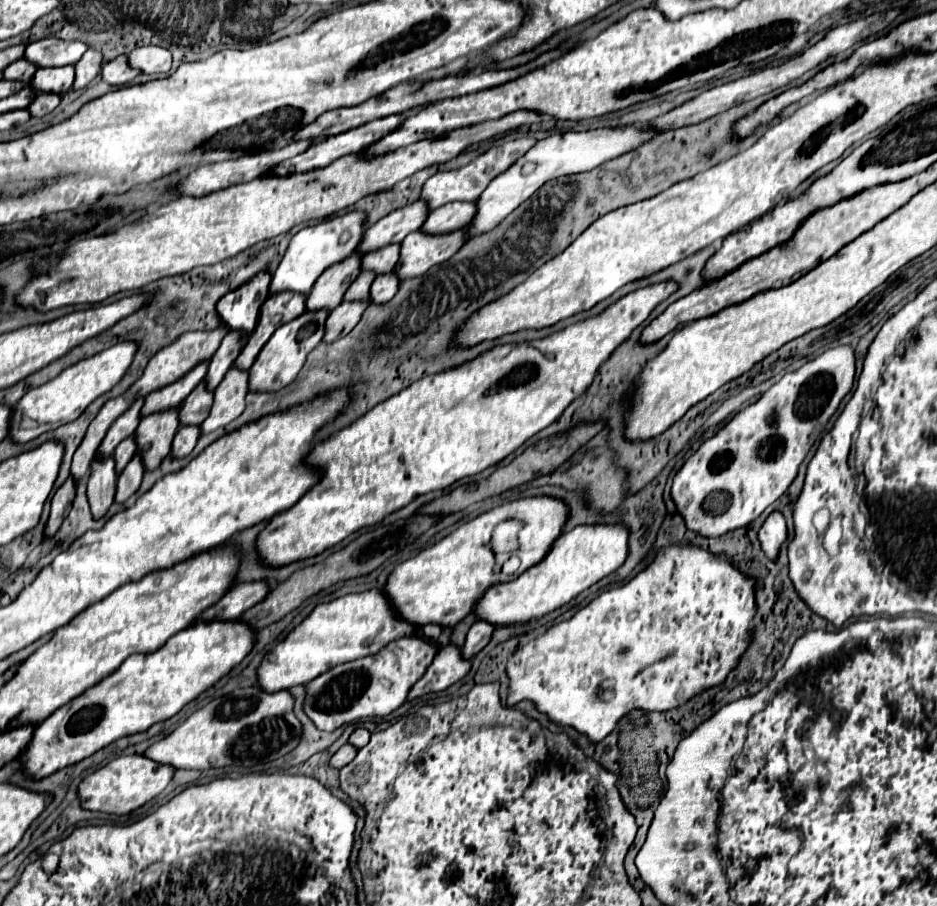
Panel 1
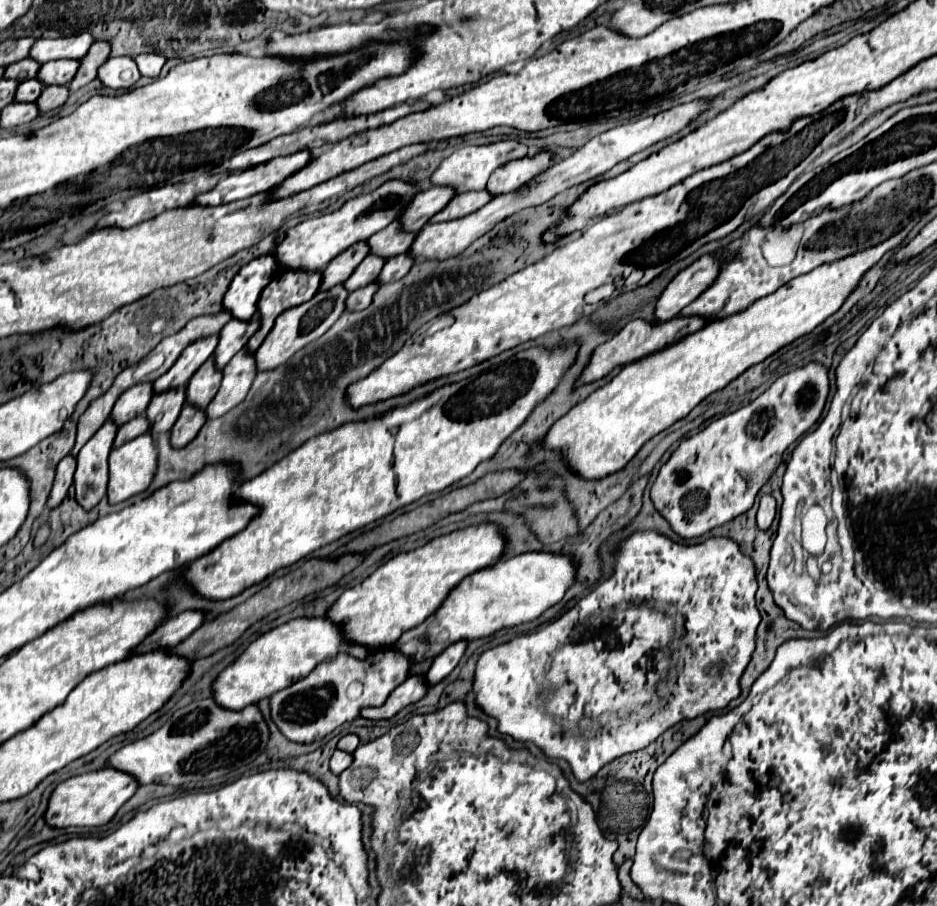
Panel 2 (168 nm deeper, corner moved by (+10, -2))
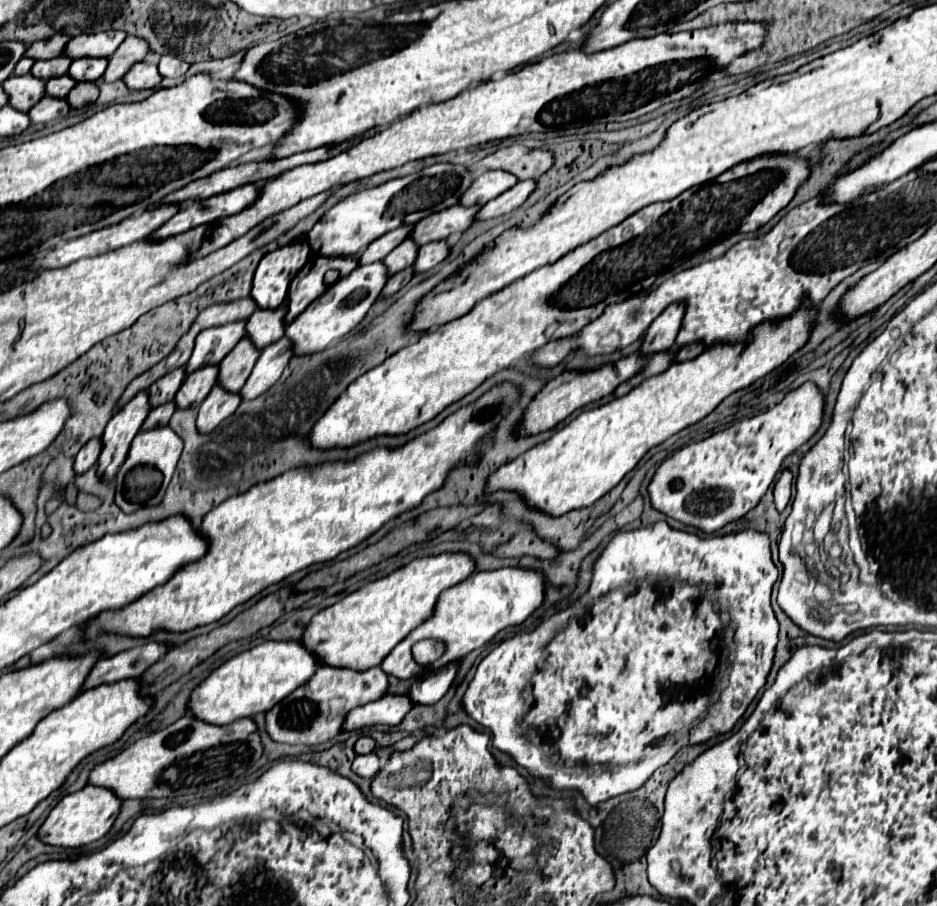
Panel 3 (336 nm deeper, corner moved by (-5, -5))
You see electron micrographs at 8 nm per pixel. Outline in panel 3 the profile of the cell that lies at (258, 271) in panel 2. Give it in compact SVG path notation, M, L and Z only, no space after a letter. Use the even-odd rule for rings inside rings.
M287 244L265 254L255 270L251 298L259 308L277 308L287 296L291 278L305 266L309 258L309 244Z

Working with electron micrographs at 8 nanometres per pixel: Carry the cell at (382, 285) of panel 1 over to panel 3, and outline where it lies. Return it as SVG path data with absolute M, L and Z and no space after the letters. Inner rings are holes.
M431 242L425 246L419 246L417 258L413 262L413 270L419 272L427 272L433 266L437 266L441 260L445 260L445 256L449 254L449 246L445 242Z

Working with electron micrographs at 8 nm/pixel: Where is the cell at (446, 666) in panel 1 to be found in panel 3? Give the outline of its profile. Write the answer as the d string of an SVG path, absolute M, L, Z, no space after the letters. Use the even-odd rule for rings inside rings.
M387 694L371 704L351 710L351 714L347 714L347 720L343 724L343 730L357 730L357 728L375 726L375 724L397 726L405 720L405 716L409 714L409 710L413 706L415 704L411 702L411 698L407 694L405 696Z

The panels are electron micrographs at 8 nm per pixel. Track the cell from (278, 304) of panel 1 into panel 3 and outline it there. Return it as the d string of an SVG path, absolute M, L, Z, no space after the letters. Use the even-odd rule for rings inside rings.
M315 256L299 270L299 274L293 278L287 294L287 314L285 314L285 326L295 320L299 312L303 312L313 300L317 300L327 286L323 284L323 276L327 270L337 270L341 276L347 276L351 270L357 268L355 256L343 256L343 258L327 258L327 256Z

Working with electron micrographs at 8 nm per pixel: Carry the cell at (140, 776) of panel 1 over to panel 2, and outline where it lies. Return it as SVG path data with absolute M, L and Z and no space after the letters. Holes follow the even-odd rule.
M98 769L84 775L76 775L60 783L48 801L48 809L44 813L44 821L54 829L66 829L66 827L102 827L106 825L114 813L134 795L138 789L138 783L116 769Z

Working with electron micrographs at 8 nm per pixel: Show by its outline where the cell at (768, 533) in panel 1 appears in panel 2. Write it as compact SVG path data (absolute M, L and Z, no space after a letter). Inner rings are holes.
M762 495L760 499L760 509L758 509L758 527L766 531L776 515L776 501L772 495Z

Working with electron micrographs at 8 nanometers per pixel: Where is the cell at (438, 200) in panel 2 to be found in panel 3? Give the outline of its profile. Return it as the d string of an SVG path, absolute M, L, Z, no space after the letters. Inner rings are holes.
M503 170L483 172L475 178L475 182L471 184L471 190L467 190L467 194L463 194L459 204L461 206L475 206L475 204L483 206L491 198L497 198L501 192L509 190L515 184L517 184L517 178L509 172L503 172Z

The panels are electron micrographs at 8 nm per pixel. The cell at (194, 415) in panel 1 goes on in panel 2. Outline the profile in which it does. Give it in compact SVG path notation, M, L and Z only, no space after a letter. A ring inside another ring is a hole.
M214 355L208 357L202 367L192 375L188 381L188 405L196 405L200 409L206 409L212 397L216 395L222 381L222 371L214 365Z

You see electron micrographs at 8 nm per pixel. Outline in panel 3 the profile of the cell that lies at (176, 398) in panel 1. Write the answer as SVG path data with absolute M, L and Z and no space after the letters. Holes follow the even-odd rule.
M233 322L203 330L195 340L195 350L185 366L185 374L191 374L193 370L199 370L203 366L217 366L243 336L245 322Z

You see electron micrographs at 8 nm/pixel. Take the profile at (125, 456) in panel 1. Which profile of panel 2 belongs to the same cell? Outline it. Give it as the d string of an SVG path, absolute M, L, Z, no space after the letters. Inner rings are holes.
M138 415L118 429L118 435L114 439L114 447L120 447L126 441L130 441L130 439L134 439L134 437L146 433L146 431L148 431L148 419L144 419L144 415Z

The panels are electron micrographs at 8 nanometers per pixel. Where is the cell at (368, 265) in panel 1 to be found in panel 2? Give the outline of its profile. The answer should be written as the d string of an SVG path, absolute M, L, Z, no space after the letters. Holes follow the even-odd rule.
M390 223L386 229L378 231L368 239L370 253L376 253L380 257L390 259L392 255L398 255L400 251L408 251L416 239L418 231L404 231L400 223Z

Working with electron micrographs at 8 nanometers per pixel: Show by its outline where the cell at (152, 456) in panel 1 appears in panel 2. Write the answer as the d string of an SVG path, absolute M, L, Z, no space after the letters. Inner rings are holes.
M174 387L174 389L166 389L162 393L156 393L146 409L146 417L150 421L152 435L170 431L180 415L184 403L186 403L186 387Z

